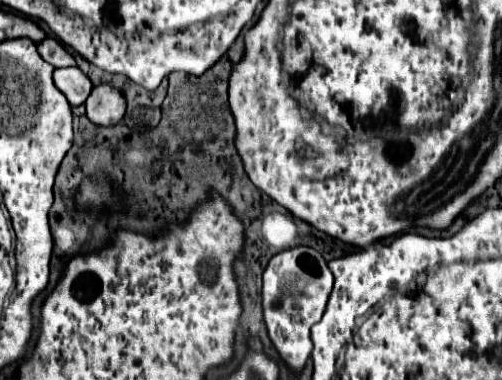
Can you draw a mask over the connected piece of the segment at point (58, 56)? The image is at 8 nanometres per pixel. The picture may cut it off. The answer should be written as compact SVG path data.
M46 37L44 41L36 43L38 47L38 53L42 55L44 61L48 61L52 67L72 67L76 65L72 55L60 45L60 41L52 39L52 37Z

